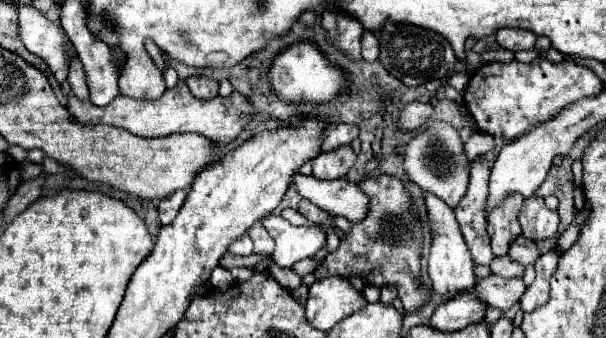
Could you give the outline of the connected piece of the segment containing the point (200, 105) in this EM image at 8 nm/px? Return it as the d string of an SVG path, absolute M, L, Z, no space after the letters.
M178 80L174 88L168 88L158 100L136 100L130 96L118 96L108 106L94 106L78 100L74 94L68 96L68 112L82 124L110 124L124 128L136 136L168 136L174 132L196 132L210 138L214 144L232 142L248 122L252 106L244 96L232 92L228 98L198 100L184 80Z

